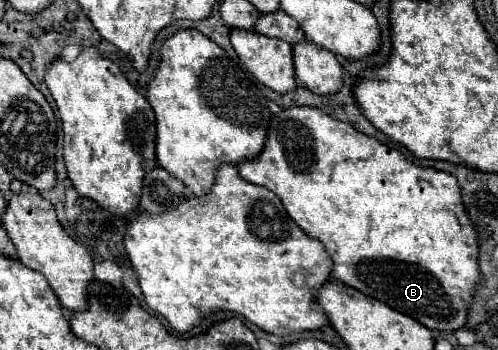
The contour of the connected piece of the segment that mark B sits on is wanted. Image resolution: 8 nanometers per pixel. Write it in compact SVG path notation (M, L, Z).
M290 107L290 109L284 109L278 117L274 117L272 123L270 123L270 129L268 129L268 139L266 139L264 151L256 159L240 163L238 171L248 183L262 185L262 187L274 191L280 197L282 205L286 207L288 215L294 219L294 223L304 233L308 233L312 239L318 239L326 247L328 255L334 261L332 275L334 275L336 281L342 281L344 285L358 289L362 293L366 293L368 297L374 297L374 299L406 313L408 317L416 319L418 323L422 323L424 327L428 327L432 331L452 333L452 331L458 331L466 325L468 307L472 303L476 287L482 283L482 273L480 273L480 267L478 267L478 231L474 229L472 221L468 219L468 213L466 213L466 207L464 207L464 201L462 201L460 185L452 175L448 175L444 171L430 169L430 167L418 167L412 161L408 161L400 151L388 149L378 139L372 139L372 137L356 131L348 123L332 119L330 115L326 115L324 111L320 111L316 107Z

